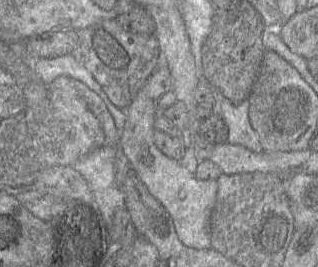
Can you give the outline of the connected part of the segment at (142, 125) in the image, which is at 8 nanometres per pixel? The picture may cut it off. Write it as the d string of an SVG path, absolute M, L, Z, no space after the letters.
M143 87L125 110L126 121L119 137L119 146L149 192L169 212L180 241L187 247L211 248L210 217L216 203L217 179L201 180L184 167L179 160L167 157L153 140L155 101L146 95Z

